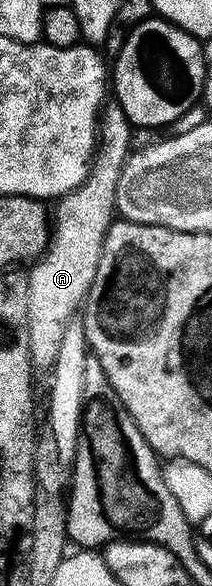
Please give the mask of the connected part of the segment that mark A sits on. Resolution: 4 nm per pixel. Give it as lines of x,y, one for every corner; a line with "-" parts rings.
109,104
102,109
99,119
99,141
89,168
89,174
71,191
64,194
56,203
55,213
51,218
51,237
49,247
44,254
32,263
28,271
28,319
30,320
30,356
32,365
39,368
52,367
53,361
57,358
63,334
67,332
67,324
78,317
83,303
89,296
89,289
93,287
95,272
99,268
101,259
101,249
105,243
105,234
109,230
109,225
115,221
115,211
117,208
117,185
121,169
125,166
125,161
130,156
131,147
129,141
132,140
134,131
131,129
129,118
123,112
123,108
116,104

